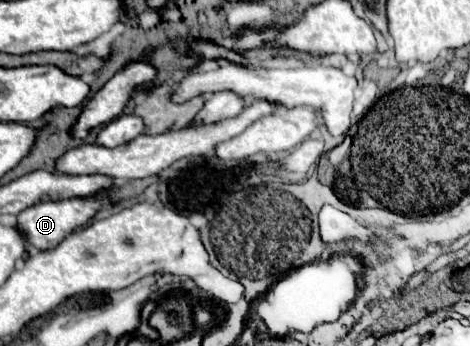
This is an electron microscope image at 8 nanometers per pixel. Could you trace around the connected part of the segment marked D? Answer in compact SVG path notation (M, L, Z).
M62 199L62 201L38 203L18 213L16 229L20 231L20 235L24 235L24 239L30 245L34 245L40 251L48 251L56 247L76 227L82 227L88 219L92 219L98 209L100 209L100 203L96 199Z

